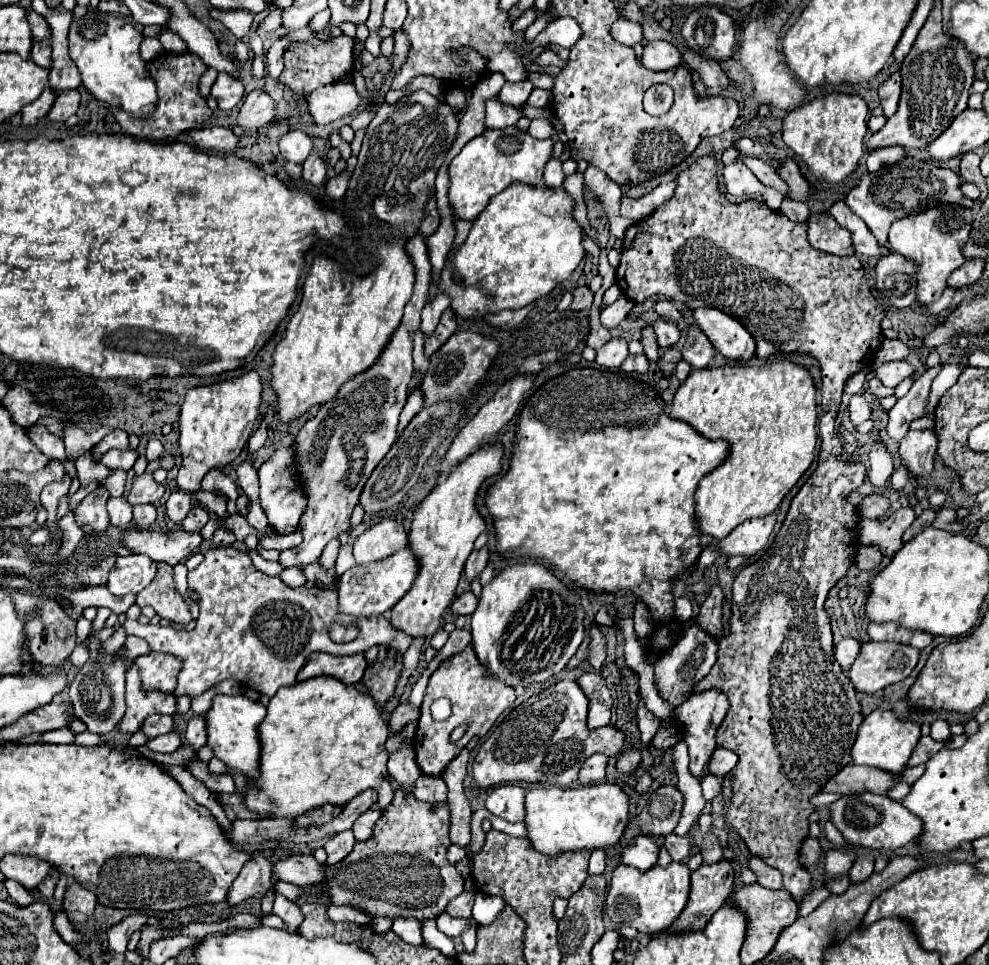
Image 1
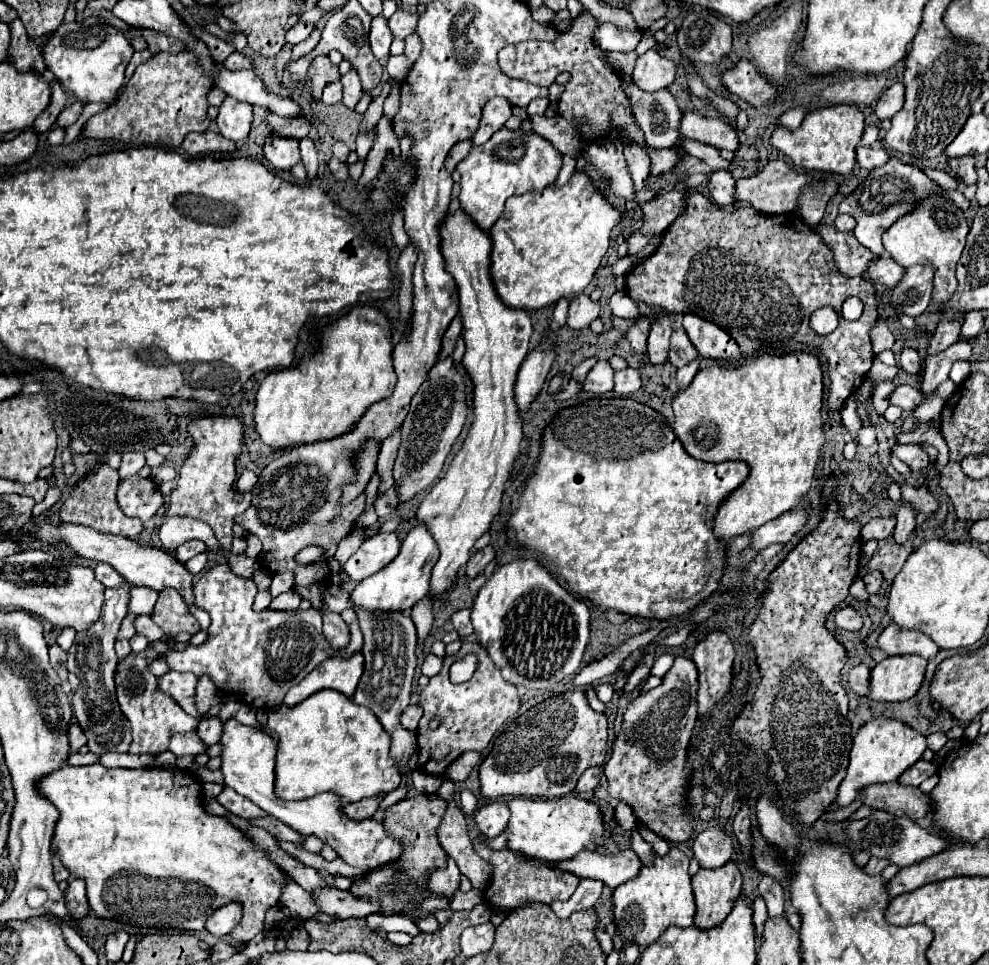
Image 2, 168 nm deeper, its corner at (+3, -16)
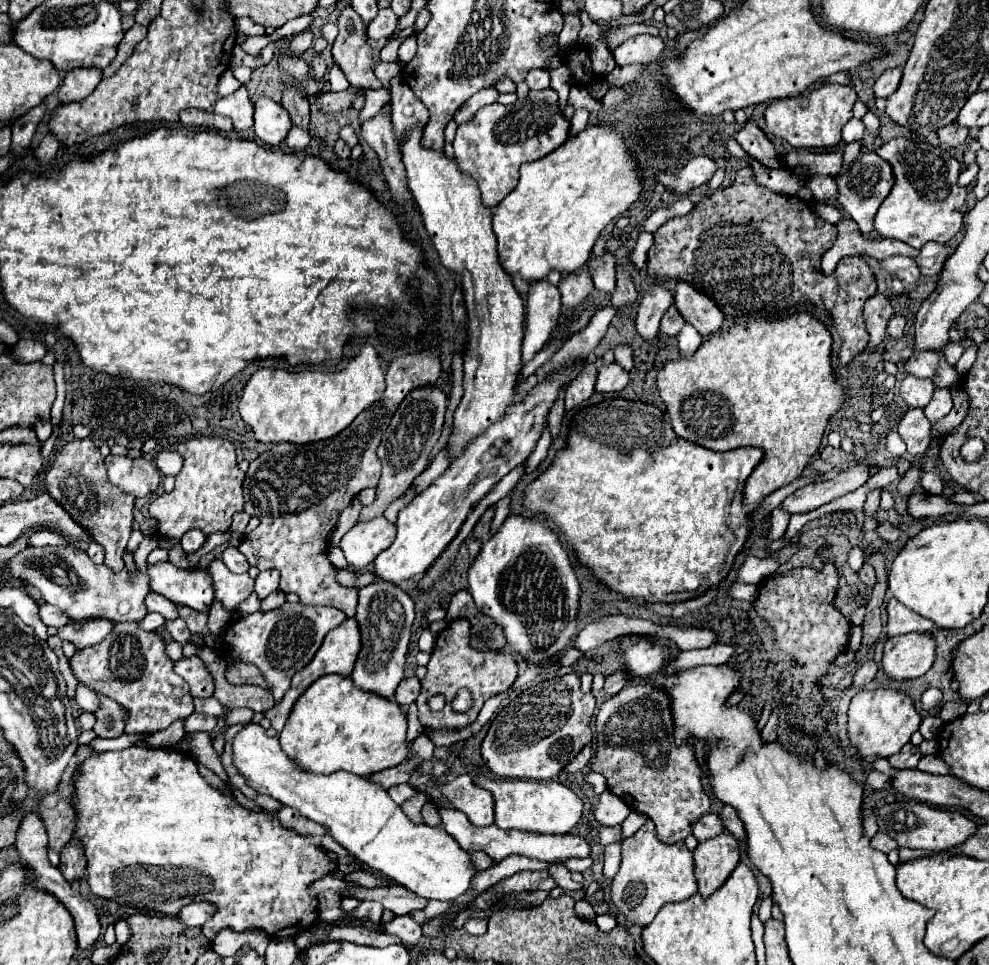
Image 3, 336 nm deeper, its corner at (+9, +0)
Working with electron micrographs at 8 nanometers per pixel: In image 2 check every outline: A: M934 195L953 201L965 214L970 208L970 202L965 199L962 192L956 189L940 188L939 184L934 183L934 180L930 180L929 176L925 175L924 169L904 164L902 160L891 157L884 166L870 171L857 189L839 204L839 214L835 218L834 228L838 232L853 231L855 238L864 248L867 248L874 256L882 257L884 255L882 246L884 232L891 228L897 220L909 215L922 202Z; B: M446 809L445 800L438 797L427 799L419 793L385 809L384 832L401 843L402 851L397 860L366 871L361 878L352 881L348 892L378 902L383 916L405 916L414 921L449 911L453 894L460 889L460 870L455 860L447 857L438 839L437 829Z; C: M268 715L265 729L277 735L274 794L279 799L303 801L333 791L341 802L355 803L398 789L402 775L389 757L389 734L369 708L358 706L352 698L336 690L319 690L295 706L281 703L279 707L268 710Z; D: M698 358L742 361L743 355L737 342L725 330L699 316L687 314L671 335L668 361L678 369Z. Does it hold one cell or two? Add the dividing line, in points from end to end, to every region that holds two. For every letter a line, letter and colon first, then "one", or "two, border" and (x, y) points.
A: two, border (839, 213), (848, 213), (855, 220), (853, 230)
B: two, border (448, 858), (445, 866), (439, 868), (428, 879), (428, 886), (450, 900)
C: one
D: two, border (680, 326), (684, 329), (699, 357)

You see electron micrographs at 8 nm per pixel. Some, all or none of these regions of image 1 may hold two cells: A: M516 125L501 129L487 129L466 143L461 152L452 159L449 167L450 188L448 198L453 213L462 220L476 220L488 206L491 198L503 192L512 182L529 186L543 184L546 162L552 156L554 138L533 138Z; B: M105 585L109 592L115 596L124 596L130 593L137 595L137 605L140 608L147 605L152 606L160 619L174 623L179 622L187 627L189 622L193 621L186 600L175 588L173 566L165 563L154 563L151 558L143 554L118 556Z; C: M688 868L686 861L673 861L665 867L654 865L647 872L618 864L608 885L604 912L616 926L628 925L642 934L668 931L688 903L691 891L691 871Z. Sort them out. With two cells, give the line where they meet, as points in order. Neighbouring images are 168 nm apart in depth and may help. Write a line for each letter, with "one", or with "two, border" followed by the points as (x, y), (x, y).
A: one
B: two, border (157, 563), (153, 579), (136, 594)
C: one

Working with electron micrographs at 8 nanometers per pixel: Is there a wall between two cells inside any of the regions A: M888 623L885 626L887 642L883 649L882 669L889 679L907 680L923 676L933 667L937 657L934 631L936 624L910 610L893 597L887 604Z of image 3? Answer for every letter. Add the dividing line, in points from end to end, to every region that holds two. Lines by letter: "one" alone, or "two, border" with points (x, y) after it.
A: two, border (932, 634), (930, 632), (912, 631), (887, 637)

